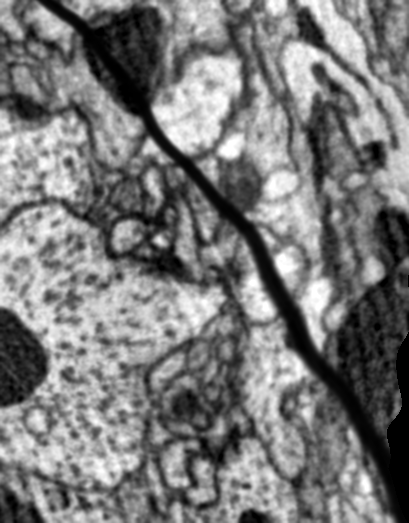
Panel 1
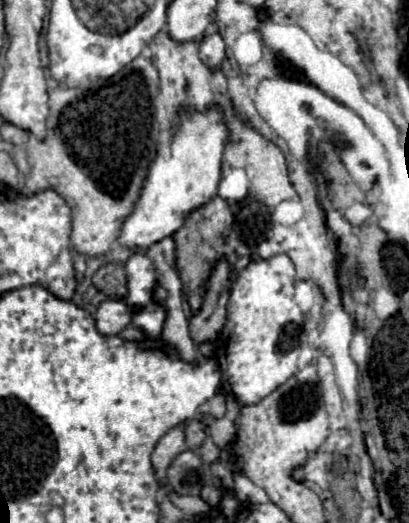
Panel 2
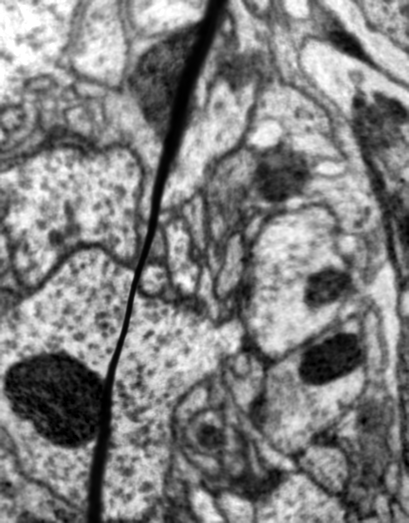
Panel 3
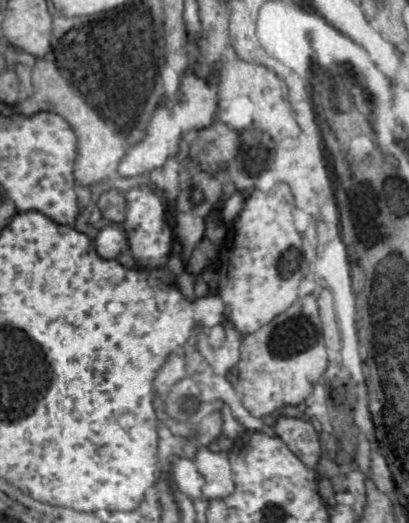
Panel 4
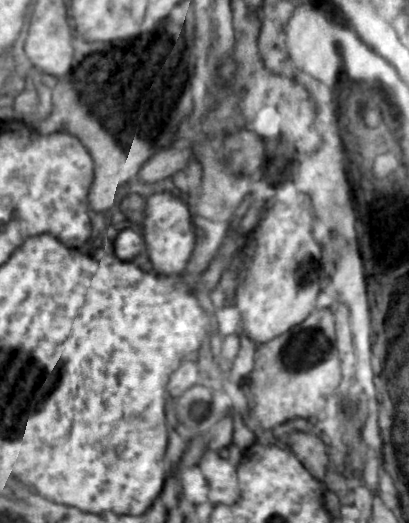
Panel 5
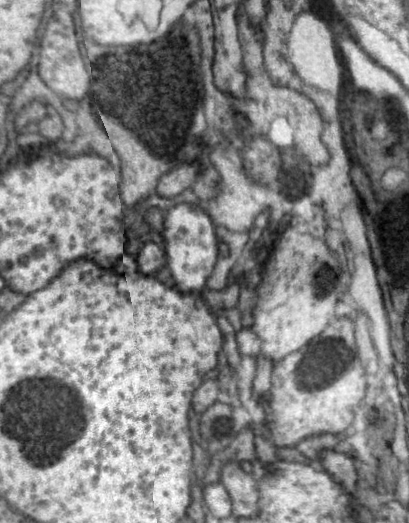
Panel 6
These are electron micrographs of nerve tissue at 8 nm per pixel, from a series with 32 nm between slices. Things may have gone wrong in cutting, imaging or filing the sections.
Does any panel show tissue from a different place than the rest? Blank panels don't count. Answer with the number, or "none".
none

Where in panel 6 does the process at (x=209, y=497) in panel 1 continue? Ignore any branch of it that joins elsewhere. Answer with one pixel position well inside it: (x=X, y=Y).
(x=242, y=487)

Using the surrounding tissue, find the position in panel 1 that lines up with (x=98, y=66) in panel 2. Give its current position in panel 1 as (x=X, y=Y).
(x=105, y=6)

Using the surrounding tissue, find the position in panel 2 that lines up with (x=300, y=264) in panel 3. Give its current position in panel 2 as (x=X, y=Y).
(x=270, y=314)

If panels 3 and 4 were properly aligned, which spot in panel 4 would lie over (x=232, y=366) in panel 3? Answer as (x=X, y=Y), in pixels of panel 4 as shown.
(x=208, y=337)

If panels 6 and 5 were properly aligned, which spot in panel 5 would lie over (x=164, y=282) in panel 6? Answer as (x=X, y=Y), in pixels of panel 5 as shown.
(x=141, y=267)

